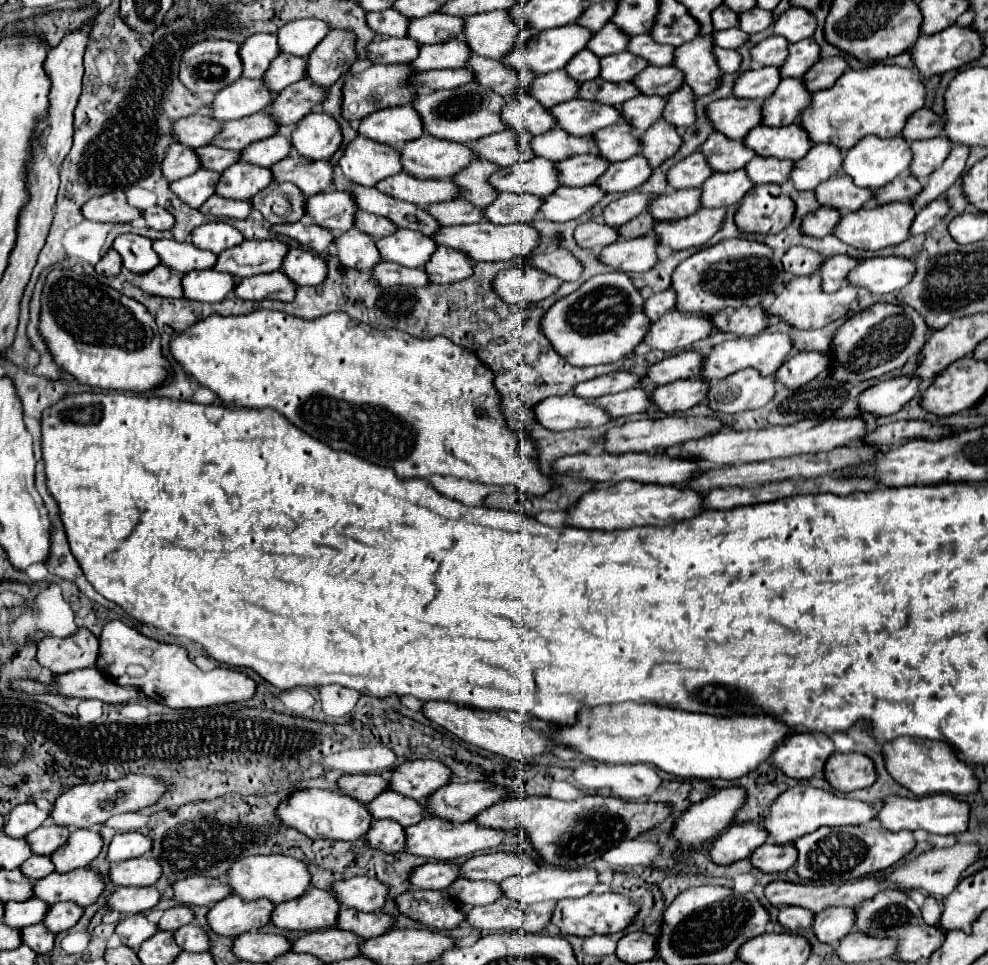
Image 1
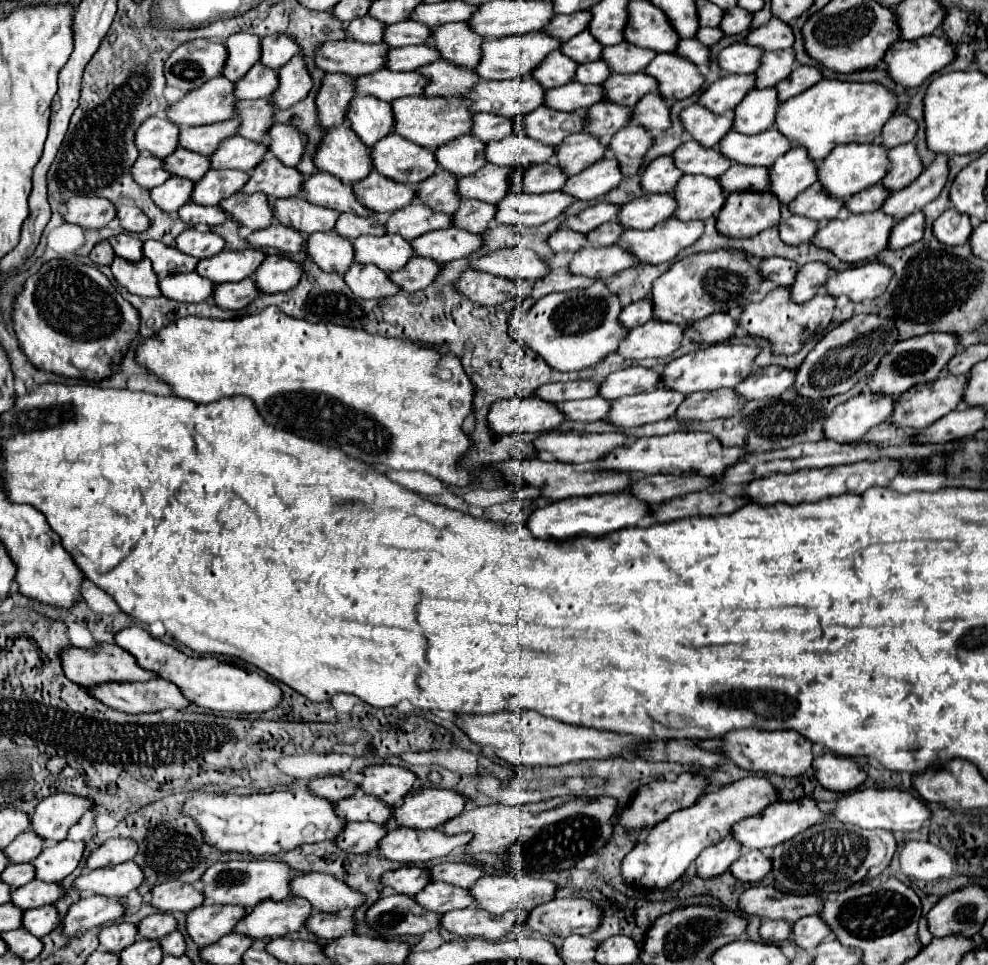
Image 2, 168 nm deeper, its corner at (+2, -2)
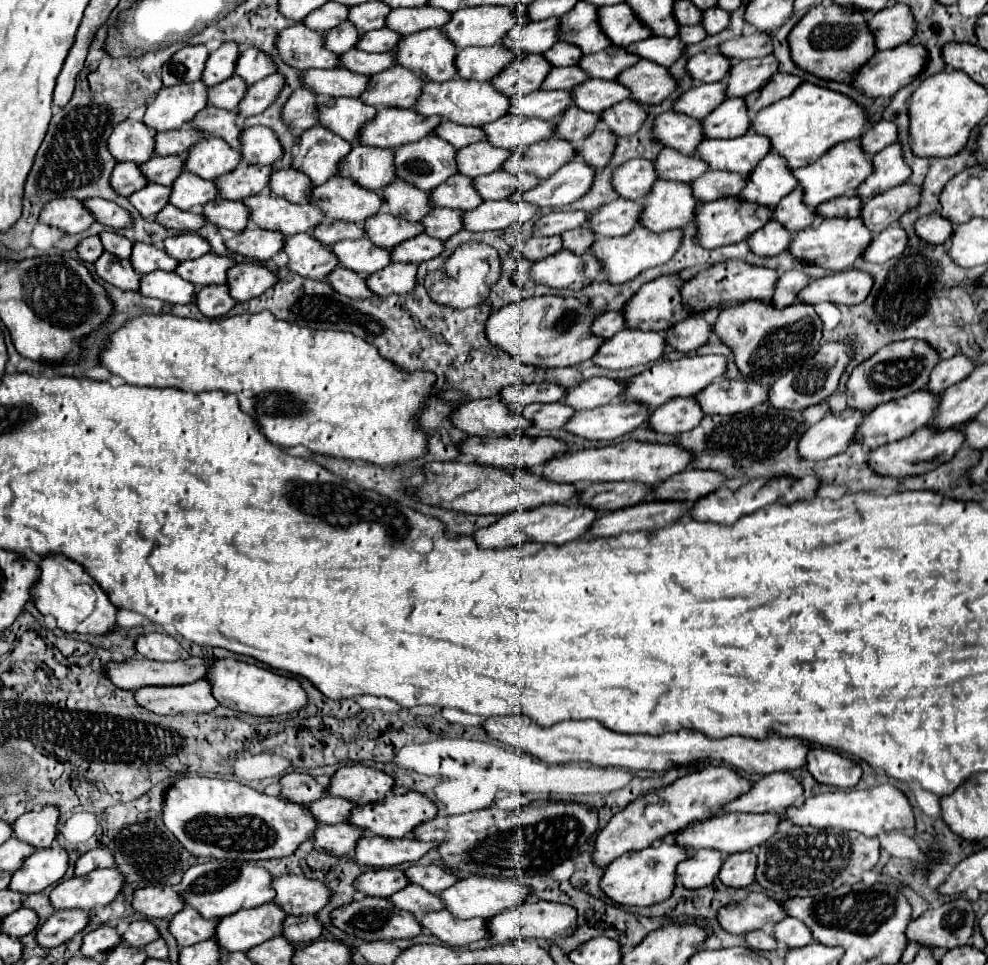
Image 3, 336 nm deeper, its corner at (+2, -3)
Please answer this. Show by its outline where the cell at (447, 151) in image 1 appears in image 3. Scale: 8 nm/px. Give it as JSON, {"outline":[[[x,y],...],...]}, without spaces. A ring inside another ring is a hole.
{"outline":[[[362,144],[354,146],[350,150],[350,154],[338,164],[338,176],[354,180],[358,186],[366,188],[366,190],[374,190],[374,192],[382,192],[382,188],[386,184],[390,184],[394,180],[394,164],[390,164],[390,152],[386,150],[382,152],[380,148],[362,148]]]}

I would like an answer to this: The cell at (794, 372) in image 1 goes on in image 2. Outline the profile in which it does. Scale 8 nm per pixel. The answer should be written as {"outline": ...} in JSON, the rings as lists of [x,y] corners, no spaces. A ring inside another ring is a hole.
{"outline":[[[768,365],[754,369],[754,375],[736,387],[738,395],[746,401],[774,397],[788,391],[794,385],[794,369],[786,369],[780,365]]]}

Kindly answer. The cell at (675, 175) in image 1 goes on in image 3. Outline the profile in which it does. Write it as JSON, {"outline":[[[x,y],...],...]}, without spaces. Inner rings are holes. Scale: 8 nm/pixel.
{"outline":[[[628,160],[612,172],[612,186],[620,198],[642,200],[654,182],[654,164],[650,160]]]}

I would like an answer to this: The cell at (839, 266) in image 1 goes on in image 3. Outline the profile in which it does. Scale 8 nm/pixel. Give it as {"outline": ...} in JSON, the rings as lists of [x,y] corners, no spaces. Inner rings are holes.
{"outline":[[[784,272],[778,282],[776,282],[776,290],[774,290],[774,298],[772,298],[772,306],[776,308],[784,308],[788,304],[796,302],[798,292],[810,282],[810,278],[802,272]]]}

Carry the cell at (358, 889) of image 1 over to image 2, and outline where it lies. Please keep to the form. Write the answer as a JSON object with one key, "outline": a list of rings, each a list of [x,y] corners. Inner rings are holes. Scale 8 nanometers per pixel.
{"outline":[[[306,873],[292,879],[292,893],[304,897],[312,903],[314,911],[338,913],[338,911],[356,911],[366,903],[366,895],[358,889],[352,889],[340,879],[322,873]]]}

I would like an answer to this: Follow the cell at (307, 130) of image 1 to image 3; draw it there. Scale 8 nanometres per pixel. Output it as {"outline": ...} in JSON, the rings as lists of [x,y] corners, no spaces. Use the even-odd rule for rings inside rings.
{"outline":[[[266,126],[244,128],[240,134],[240,154],[250,164],[274,164],[282,156],[282,146],[276,134]]]}

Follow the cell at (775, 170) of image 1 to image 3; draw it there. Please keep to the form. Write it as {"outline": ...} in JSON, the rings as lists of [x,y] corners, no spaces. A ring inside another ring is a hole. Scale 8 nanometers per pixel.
{"outline":[[[710,170],[698,176],[696,180],[692,180],[690,188],[692,188],[692,196],[698,202],[712,202],[726,196],[738,196],[738,192],[742,190],[742,184],[744,184],[742,174]]]}

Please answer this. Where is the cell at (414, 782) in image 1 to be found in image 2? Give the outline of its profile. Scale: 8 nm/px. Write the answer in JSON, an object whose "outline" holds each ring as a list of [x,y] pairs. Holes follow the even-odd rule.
{"outline":[[[370,765],[364,769],[360,791],[380,797],[392,807],[400,807],[404,797],[416,787],[416,773],[400,765]]]}

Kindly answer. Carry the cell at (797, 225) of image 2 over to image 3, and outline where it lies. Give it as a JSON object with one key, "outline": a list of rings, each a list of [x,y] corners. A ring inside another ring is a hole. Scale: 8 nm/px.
{"outline":[[[766,224],[758,232],[754,232],[746,242],[750,246],[750,252],[756,256],[778,256],[784,252],[790,244],[790,234],[780,224]]]}

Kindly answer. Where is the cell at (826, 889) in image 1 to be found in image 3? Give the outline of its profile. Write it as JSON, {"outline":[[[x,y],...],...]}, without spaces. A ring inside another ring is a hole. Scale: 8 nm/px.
{"outline":[[[750,892],[746,900],[722,906],[718,910],[718,924],[730,934],[746,934],[752,930],[760,930],[786,918],[786,912],[782,912],[778,904],[780,902],[768,898],[762,892]]]}

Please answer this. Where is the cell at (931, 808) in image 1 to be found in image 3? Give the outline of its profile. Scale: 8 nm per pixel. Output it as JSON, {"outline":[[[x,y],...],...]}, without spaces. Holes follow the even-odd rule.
{"outline":[[[884,784],[868,790],[836,790],[806,798],[802,806],[786,808],[784,816],[786,822],[796,826],[814,826],[814,828],[842,828],[854,830],[864,836],[878,836],[890,830],[904,830],[914,826],[912,806],[908,798],[894,786]]]}

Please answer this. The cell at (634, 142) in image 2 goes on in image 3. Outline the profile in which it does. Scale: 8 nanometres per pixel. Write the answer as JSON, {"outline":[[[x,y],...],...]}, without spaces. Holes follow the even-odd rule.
{"outline":[[[598,124],[586,136],[586,140],[582,142],[582,146],[576,148],[576,154],[582,156],[588,166],[592,166],[596,170],[602,170],[608,164],[610,156],[612,156],[614,140],[616,140],[616,136],[604,124]]]}

